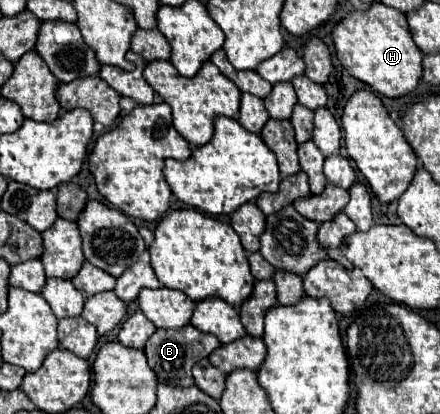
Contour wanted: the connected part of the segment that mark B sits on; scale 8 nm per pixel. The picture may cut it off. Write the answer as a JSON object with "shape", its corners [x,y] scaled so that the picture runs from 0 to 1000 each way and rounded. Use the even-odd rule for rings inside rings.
{"shape":[[[423,785],[423,790],[409,790],[409,795],[395,795],[395,800],[368,800],[368,795],[355,795],[355,804],[336,819],[332,838],[327,838],[327,853],[336,862],[336,877],[345,886],[345,896],[355,901],[355,911],[373,925],[386,925],[386,930],[409,930],[409,935],[432,935],[441,925],[436,915],[436,886],[473,862],[491,838],[500,838],[500,824],[491,819],[491,809],[477,809],[477,804],[459,804],[450,800],[441,785]]]}

